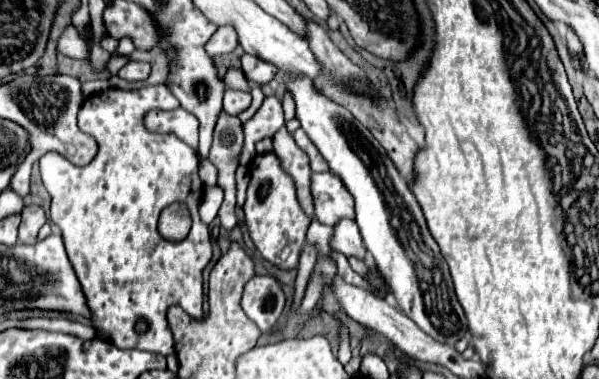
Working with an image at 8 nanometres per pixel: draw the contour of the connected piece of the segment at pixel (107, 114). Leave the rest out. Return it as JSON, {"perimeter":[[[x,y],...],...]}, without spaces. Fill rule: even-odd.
{"perimeter":[[[163,83],[147,85],[135,91],[107,87],[105,91],[87,97],[79,113],[81,131],[93,135],[99,143],[95,161],[85,167],[77,167],[55,153],[43,155],[39,161],[43,185],[51,195],[51,221],[63,233],[67,255],[75,267],[87,297],[87,305],[93,313],[93,327],[105,331],[111,343],[119,349],[141,349],[173,355],[173,333],[167,323],[167,309],[171,305],[181,305],[194,319],[203,319],[203,269],[213,257],[213,247],[209,227],[199,219],[197,213],[203,195],[203,183],[197,173],[199,155],[171,133],[161,135],[149,131],[143,121],[147,109],[177,107],[179,99]],[[175,201],[187,203],[193,217],[193,227],[187,239],[165,241],[157,231],[157,219],[159,213]],[[139,319],[147,321],[147,331],[143,333],[135,329]]]}

